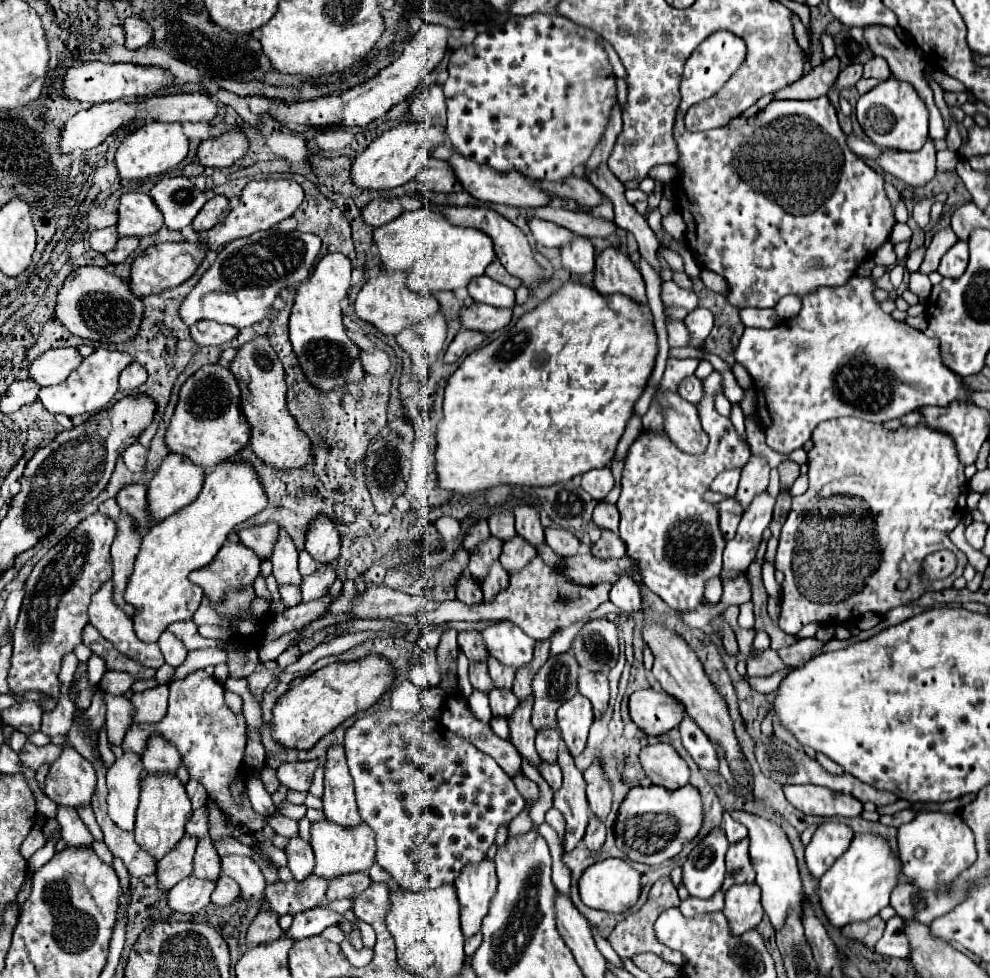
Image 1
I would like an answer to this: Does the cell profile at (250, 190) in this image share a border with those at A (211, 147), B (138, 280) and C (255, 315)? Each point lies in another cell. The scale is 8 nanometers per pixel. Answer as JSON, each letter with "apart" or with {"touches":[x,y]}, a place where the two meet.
{"A":"apart","B":{"touches":[205,244]},"C":{"touches":[249,235]}}

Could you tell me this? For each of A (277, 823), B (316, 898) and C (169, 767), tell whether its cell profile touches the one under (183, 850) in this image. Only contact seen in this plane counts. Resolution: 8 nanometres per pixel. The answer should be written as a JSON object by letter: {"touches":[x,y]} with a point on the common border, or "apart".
{"A":"apart","B":"apart","C":"apart"}

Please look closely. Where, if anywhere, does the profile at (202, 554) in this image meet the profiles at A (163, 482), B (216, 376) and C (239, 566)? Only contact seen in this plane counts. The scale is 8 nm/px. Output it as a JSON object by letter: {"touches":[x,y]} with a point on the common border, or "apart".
{"A":{"touches":[188,503]},"B":{"touches":[221,461]},"C":{"touches":[202,567]}}

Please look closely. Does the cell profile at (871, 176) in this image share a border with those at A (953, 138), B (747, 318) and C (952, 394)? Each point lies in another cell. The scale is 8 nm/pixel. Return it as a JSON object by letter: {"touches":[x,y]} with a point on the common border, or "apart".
{"A":"apart","B":{"touches":[756,307]},"C":{"touches":[827,285]}}

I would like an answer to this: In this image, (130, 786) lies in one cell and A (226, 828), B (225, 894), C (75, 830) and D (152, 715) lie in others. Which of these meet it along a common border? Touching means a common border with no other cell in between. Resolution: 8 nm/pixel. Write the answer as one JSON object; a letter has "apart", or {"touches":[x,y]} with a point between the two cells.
{"A":{"touches":[133,753]},"B":"apart","C":"apart","D":"apart"}

